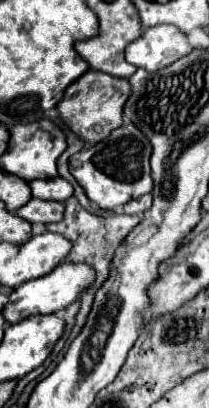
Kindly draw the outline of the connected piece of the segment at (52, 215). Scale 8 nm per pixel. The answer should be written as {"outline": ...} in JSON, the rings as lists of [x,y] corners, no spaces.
{"outline":[[[31,198],[25,206],[17,210],[17,214],[31,224],[49,224],[49,222],[59,222],[63,218],[63,210],[65,206],[61,202]]]}

